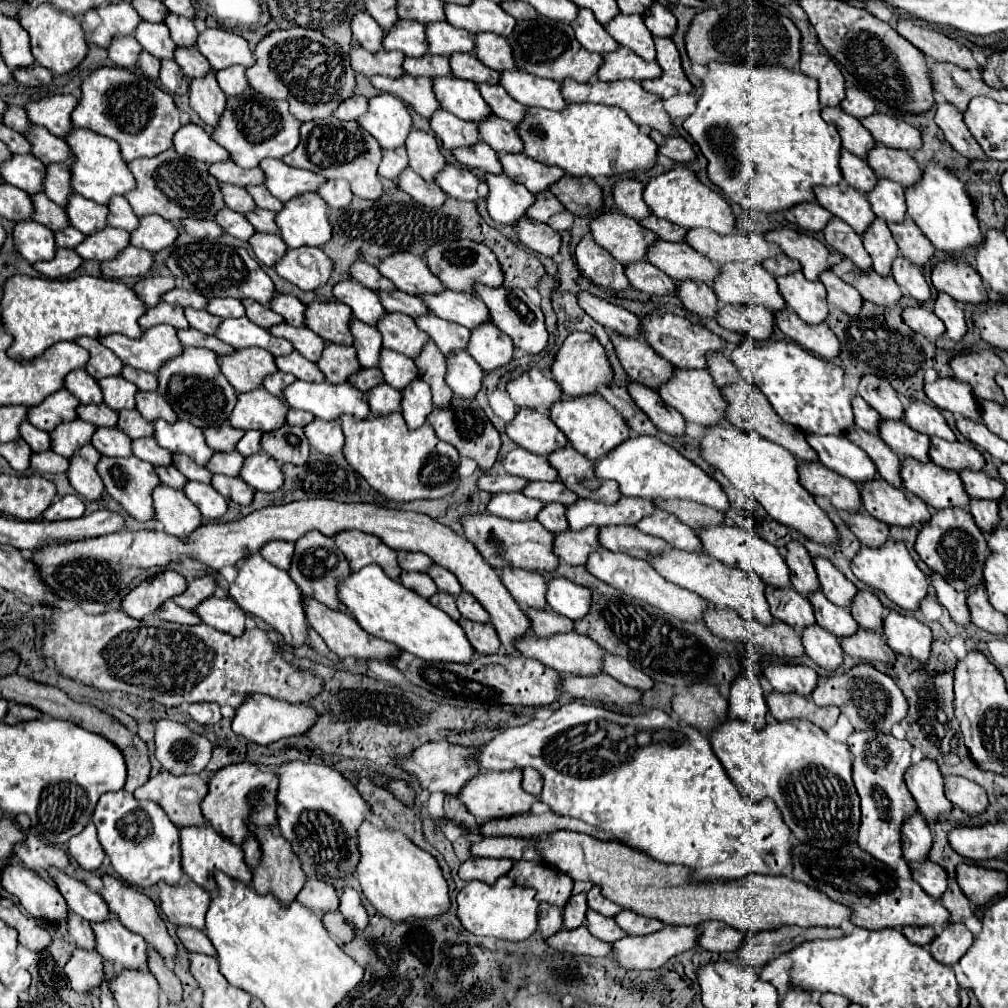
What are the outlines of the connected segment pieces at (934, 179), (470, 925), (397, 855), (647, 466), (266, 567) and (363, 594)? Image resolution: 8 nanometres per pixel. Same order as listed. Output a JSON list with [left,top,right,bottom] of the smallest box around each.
[[905,164,983,256],[457,876,539,940],[357,822,451,920],[595,436,729,512],[229,554,309,648],[339,564,477,664]]

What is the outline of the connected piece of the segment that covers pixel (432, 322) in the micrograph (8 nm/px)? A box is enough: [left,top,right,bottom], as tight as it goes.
[415,314,471,356]

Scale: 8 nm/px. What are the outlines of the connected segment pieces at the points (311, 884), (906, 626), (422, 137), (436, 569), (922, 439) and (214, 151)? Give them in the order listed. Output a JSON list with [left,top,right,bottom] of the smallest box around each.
[[297,878,339,914],[883,610,931,664],[405,130,447,182],[427,564,463,596],[879,420,931,462],[173,124,231,164]]

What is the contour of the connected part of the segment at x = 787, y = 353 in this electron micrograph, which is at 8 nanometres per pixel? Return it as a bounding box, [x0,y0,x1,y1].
[731,340,857,436]

